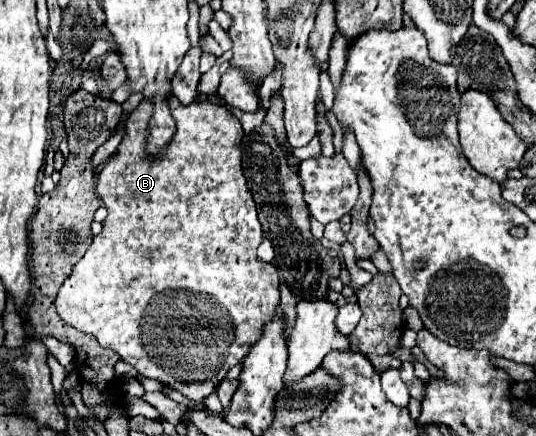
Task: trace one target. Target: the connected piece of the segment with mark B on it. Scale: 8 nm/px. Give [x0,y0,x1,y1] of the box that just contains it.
[56,97,280,409]

